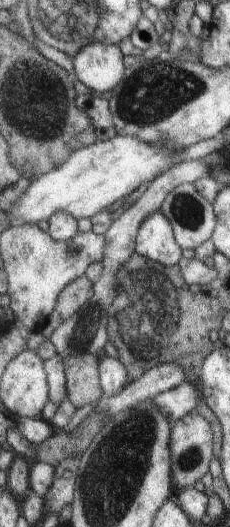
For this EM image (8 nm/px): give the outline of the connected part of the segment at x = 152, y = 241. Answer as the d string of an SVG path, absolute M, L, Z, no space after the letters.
M164 208L146 218L137 240L137 248L138 253L142 253L144 256L162 262L165 265L174 266L181 264L184 258L184 247L178 242L175 226L172 220L168 218L168 214L164 212Z

